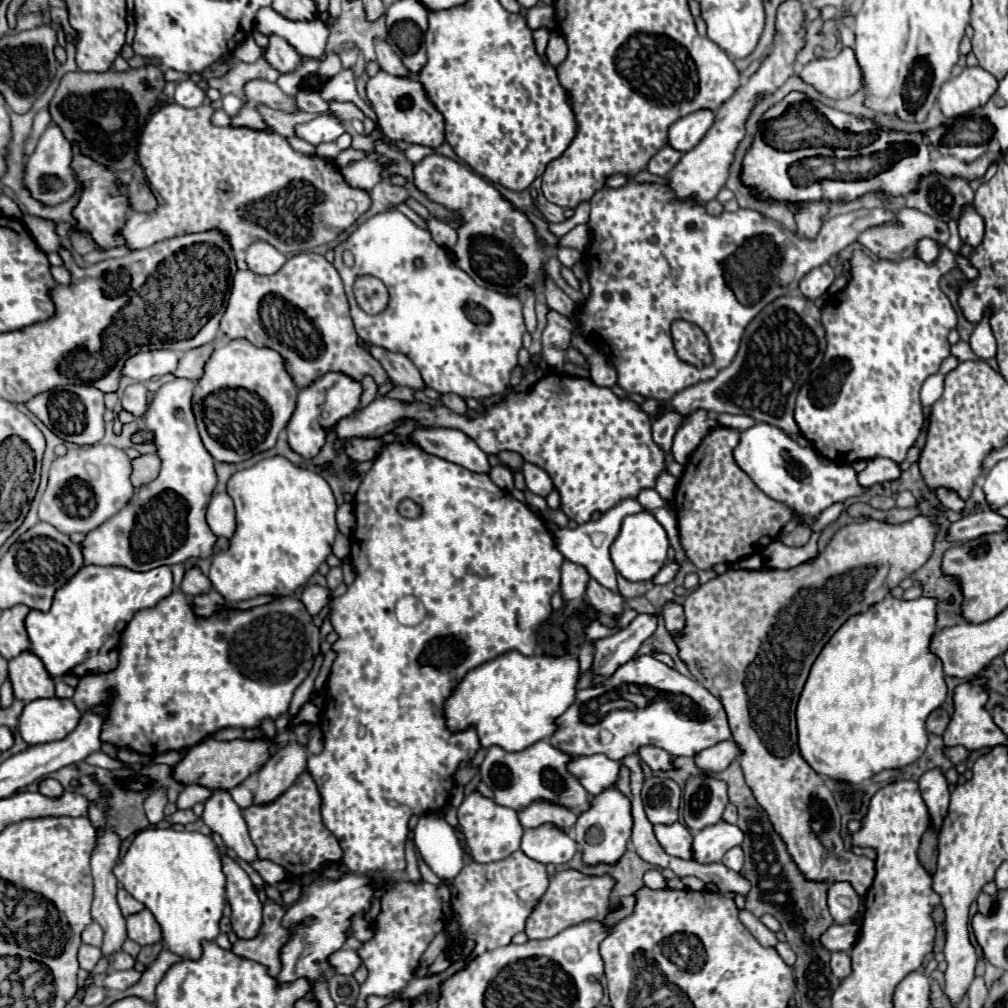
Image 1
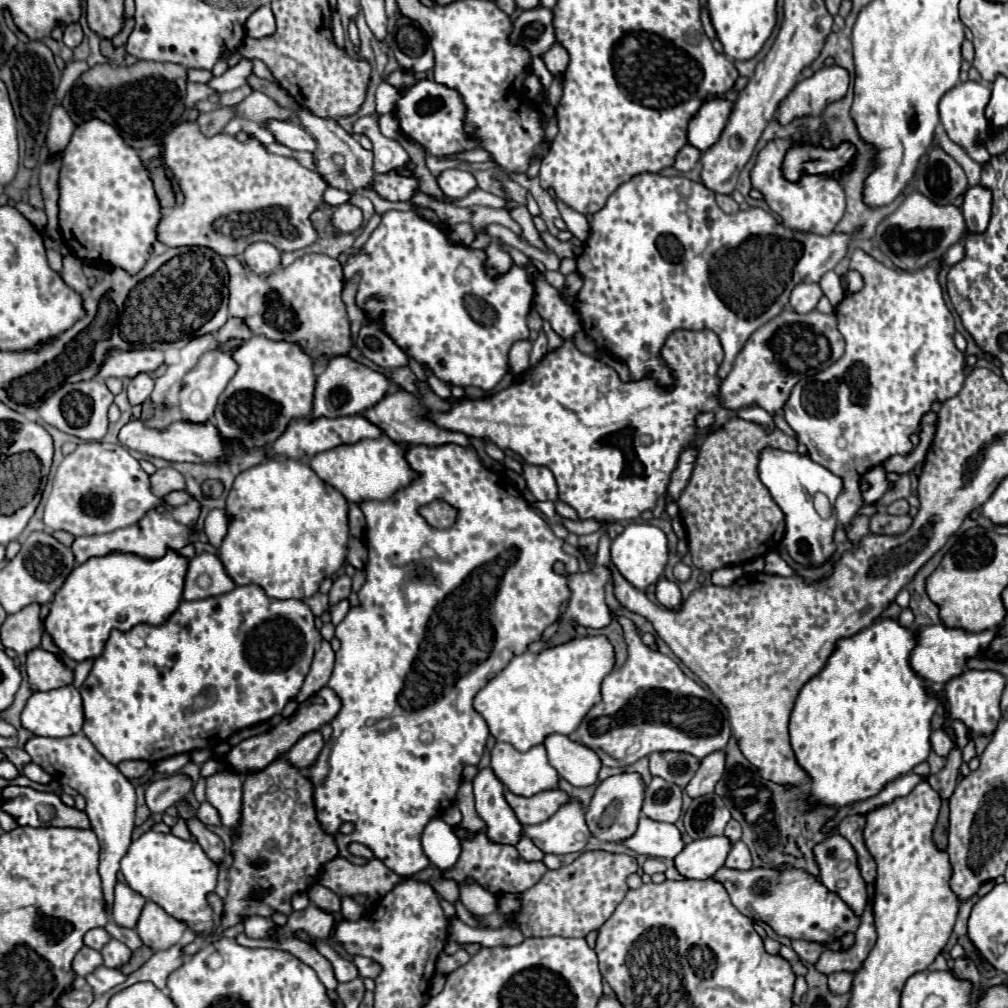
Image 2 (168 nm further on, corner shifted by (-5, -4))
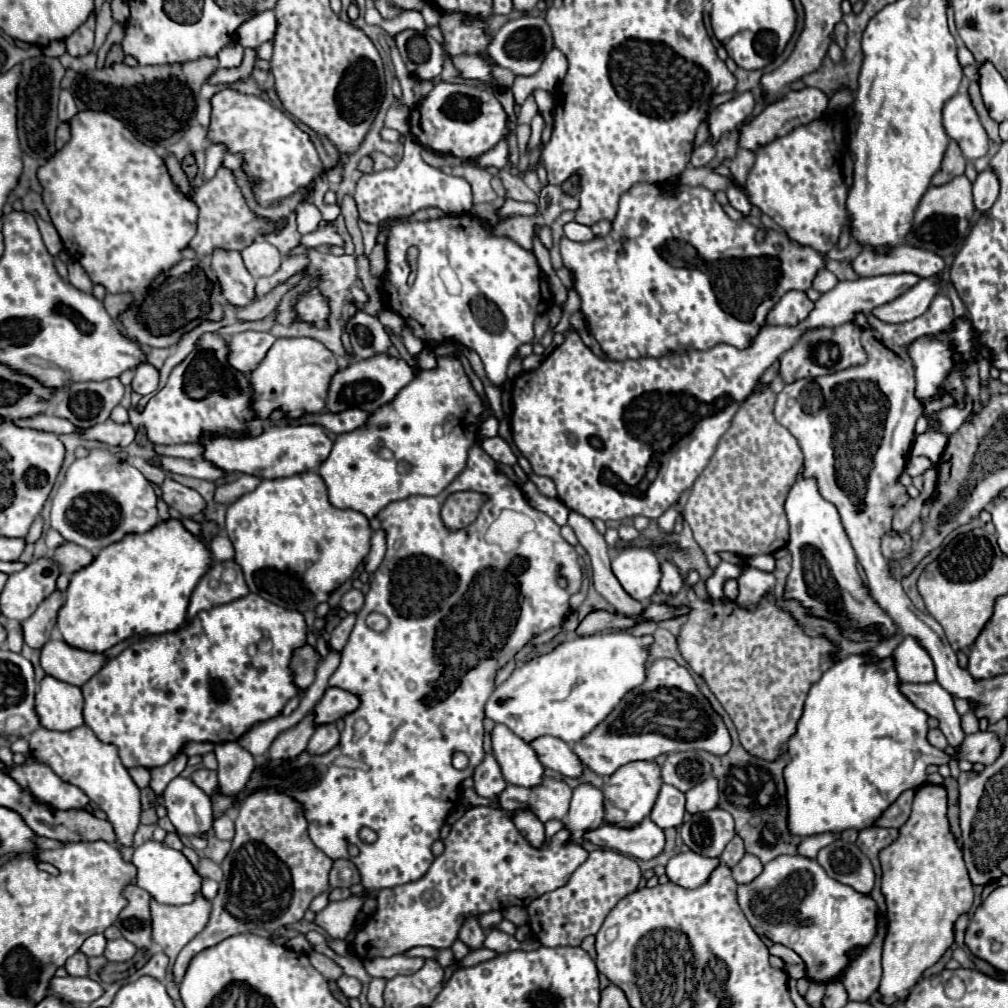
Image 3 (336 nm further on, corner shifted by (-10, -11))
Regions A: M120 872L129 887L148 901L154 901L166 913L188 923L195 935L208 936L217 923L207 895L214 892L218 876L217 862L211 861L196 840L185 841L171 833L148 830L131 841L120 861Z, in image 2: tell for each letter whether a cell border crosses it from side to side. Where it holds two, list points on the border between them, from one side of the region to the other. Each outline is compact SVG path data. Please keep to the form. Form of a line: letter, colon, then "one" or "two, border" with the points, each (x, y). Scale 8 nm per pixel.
A: one

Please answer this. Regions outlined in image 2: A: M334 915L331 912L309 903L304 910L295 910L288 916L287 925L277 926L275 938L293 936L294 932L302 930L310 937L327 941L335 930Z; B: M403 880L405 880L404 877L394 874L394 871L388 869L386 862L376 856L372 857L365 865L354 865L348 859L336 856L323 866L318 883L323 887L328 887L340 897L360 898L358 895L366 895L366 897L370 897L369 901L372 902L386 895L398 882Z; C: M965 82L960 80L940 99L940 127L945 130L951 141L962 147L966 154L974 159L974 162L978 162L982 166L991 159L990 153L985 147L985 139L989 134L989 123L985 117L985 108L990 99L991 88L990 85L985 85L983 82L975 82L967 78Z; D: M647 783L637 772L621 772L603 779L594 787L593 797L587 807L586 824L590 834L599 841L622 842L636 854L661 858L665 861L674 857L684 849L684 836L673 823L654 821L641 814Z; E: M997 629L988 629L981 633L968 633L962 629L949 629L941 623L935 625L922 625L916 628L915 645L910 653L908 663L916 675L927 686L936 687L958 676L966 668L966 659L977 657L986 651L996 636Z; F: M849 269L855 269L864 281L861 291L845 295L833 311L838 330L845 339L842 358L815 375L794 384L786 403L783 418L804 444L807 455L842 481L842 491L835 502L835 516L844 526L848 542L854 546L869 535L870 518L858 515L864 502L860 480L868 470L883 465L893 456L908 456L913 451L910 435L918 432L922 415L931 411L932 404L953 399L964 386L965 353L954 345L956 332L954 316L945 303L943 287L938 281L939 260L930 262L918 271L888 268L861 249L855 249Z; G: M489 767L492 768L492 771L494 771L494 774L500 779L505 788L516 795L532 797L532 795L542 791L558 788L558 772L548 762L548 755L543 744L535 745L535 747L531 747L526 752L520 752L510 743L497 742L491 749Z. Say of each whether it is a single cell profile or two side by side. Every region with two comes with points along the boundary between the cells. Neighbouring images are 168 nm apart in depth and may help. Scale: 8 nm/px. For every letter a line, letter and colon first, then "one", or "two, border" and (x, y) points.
A: one
B: one
C: one
D: two, border (642, 815), (638, 819), (635, 831), (621, 841)
E: one
F: one
G: one

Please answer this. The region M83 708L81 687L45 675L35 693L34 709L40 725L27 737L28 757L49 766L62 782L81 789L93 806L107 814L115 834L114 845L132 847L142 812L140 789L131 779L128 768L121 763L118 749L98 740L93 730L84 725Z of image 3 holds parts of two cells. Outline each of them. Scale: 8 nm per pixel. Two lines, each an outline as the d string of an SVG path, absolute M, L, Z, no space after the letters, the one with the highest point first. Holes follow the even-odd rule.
M45 675L35 693L34 709L40 726L54 732L69 732L84 726L81 687Z
M39 725L27 740L30 748L28 757L49 766L62 782L77 786L87 795L93 806L107 814L107 821L111 823L115 834L114 845L132 847L142 812L140 789L131 779L128 768L121 763L118 749L98 740L87 725L69 732L54 732Z

